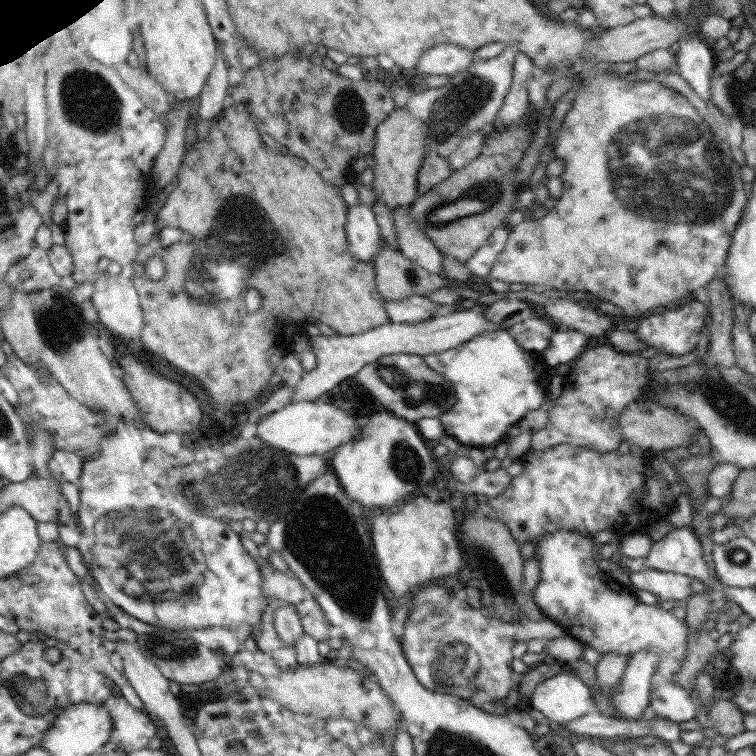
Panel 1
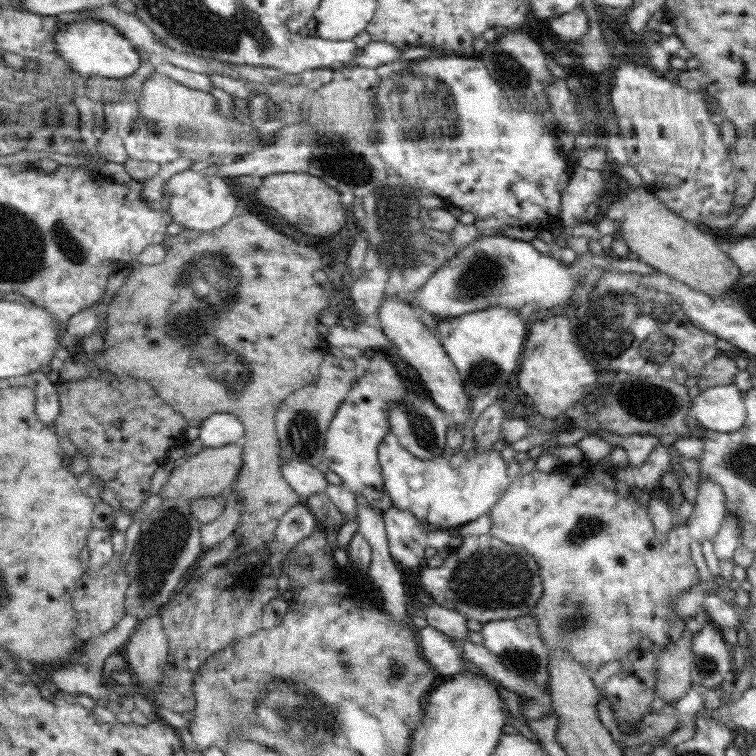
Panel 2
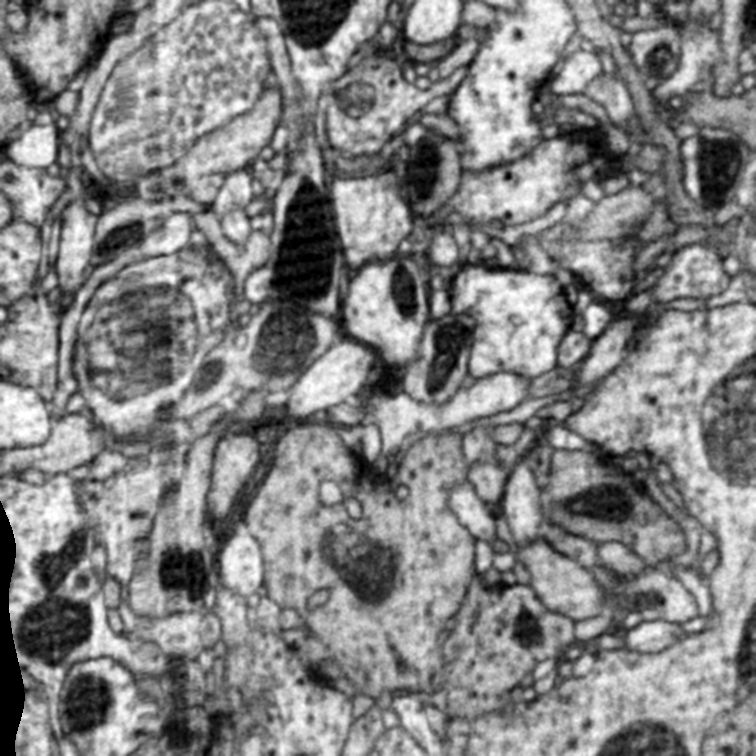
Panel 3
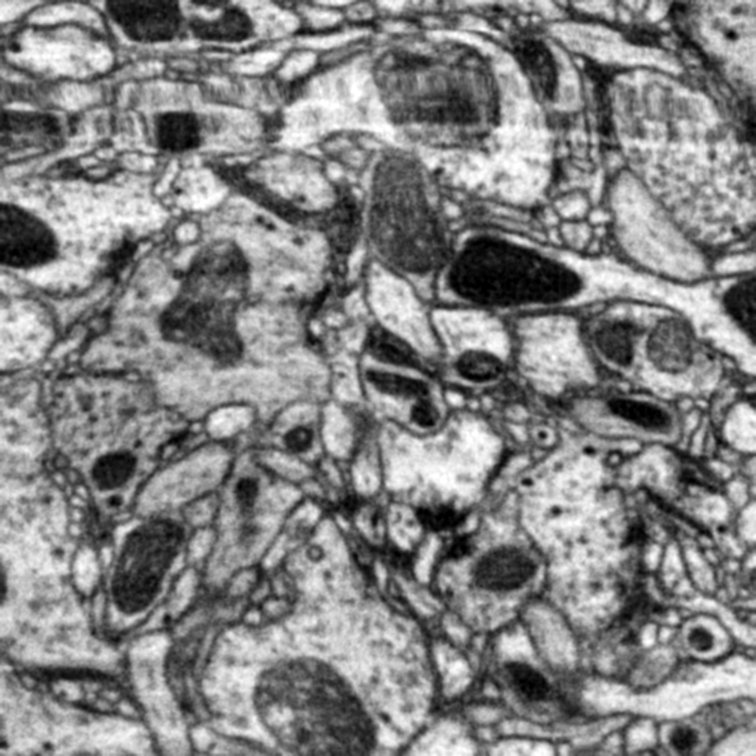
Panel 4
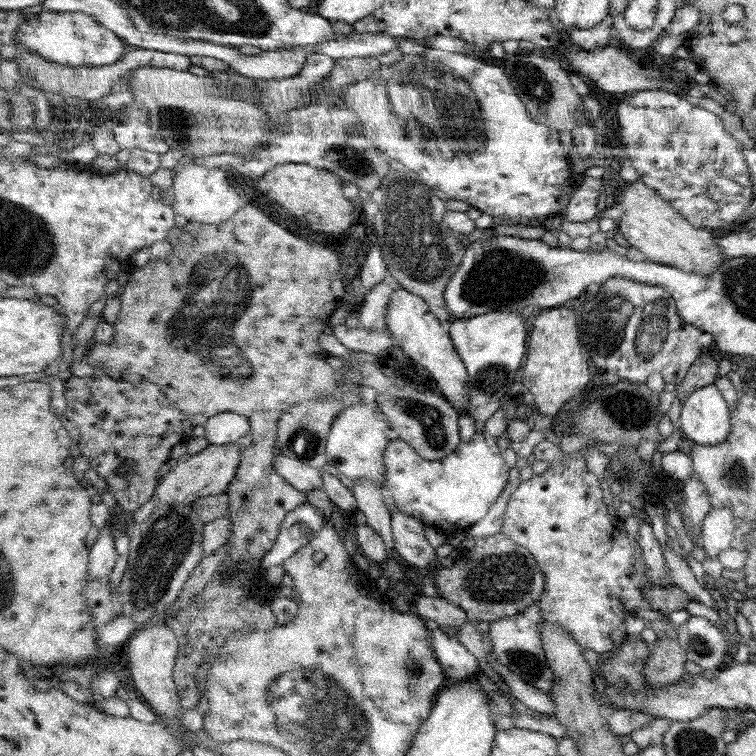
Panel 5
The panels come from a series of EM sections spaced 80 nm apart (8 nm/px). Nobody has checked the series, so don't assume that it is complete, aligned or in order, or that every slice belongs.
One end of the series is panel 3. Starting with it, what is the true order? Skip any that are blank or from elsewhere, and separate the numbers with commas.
3, 1, 4, 5, 2

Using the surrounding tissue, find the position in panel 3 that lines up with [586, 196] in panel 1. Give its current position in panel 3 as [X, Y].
[682, 442]

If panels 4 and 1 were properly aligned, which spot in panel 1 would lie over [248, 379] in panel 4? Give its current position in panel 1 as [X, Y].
[332, 257]

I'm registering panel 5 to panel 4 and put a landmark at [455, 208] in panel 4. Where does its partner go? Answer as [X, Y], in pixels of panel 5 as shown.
[465, 220]

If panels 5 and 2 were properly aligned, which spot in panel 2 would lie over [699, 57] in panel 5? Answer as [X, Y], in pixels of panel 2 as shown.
[681, 30]

